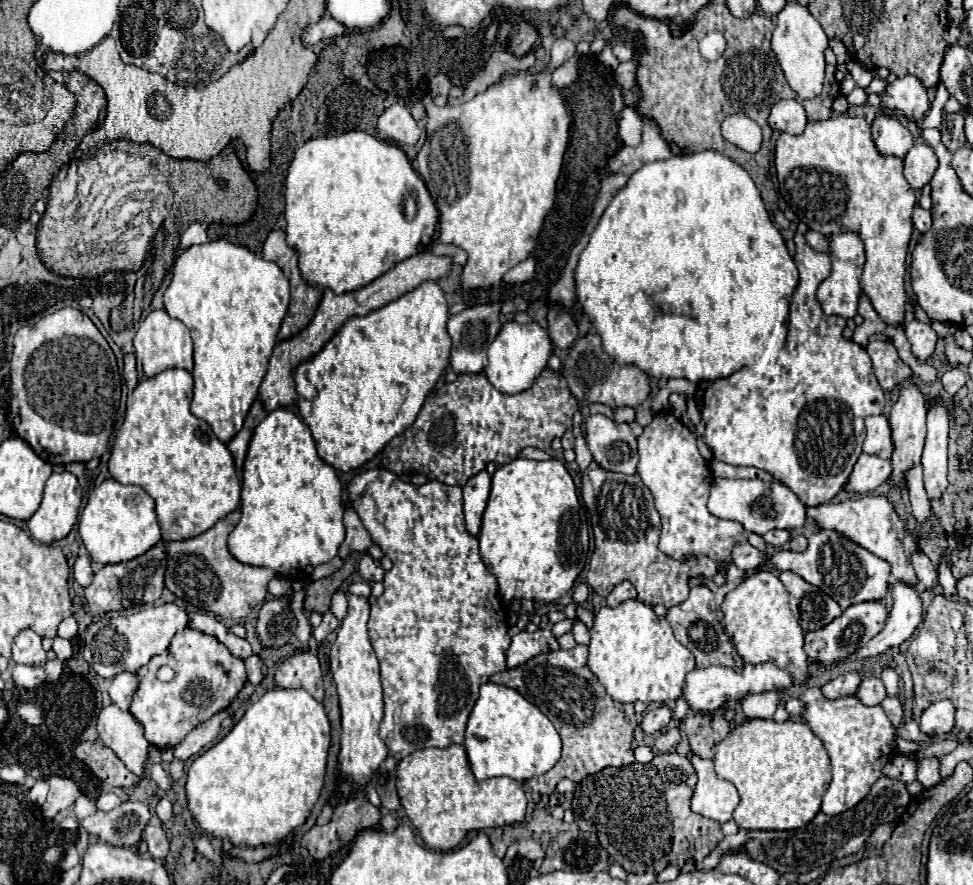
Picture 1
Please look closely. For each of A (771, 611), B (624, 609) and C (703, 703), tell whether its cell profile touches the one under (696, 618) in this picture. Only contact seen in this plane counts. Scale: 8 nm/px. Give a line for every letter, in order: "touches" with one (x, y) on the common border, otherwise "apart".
A: touches (724, 628)
B: touches (680, 642)
C: touches (714, 665)

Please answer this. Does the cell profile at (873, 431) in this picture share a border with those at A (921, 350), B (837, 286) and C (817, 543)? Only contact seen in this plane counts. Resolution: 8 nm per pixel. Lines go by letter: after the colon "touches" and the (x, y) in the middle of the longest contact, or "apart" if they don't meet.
A: apart
B: apart
C: apart

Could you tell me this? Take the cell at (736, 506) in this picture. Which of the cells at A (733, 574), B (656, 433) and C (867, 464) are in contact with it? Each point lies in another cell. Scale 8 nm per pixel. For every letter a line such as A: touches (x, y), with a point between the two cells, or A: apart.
A: apart
B: touches (719, 516)
C: apart

